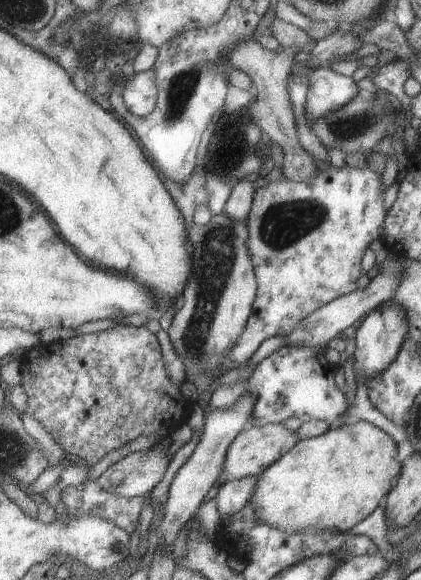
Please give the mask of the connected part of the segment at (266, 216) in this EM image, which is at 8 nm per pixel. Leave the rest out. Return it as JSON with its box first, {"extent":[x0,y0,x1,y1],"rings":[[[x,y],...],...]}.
{"extent":[222,164,388,373],"rings":[[[345,164],[339,169],[333,166],[325,171],[318,169],[311,182],[282,177],[256,189],[247,221],[247,249],[258,281],[257,297],[237,345],[222,361],[222,373],[247,362],[268,337],[285,336],[316,309],[358,288],[363,253],[374,239],[380,237],[388,216],[383,205],[381,176],[368,165],[357,169]]]}

